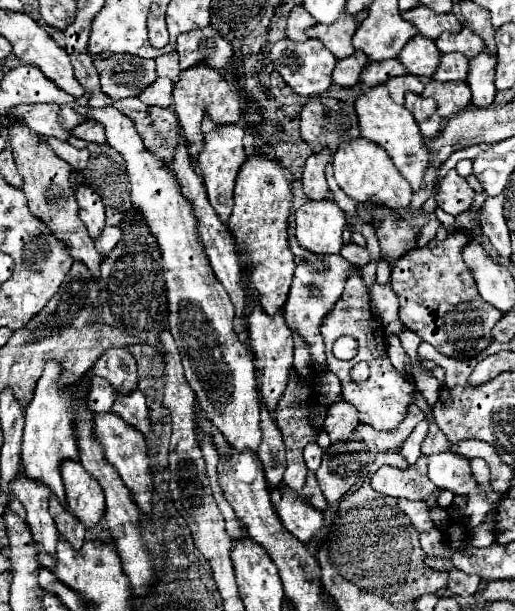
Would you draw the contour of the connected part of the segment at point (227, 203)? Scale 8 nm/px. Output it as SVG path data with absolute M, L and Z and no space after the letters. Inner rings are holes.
M207 114L203 118L201 130L203 130L203 150L199 152L199 158L197 158L199 170L203 174L211 206L215 208L215 212L219 212L219 218L227 222L233 208L233 186L235 186L237 170L239 170L239 164L247 158L245 146L243 146L245 130L237 124L215 124Z

